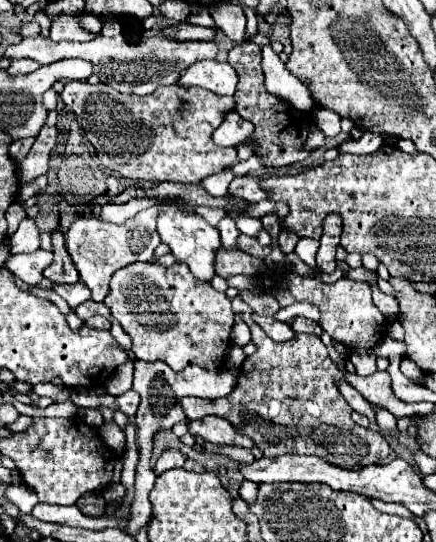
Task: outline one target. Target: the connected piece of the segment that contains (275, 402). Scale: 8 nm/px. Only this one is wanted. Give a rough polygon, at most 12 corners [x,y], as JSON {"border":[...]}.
{"border":[[319,336],[257,352],[231,396],[183,398],[189,420],[225,416],[267,458],[313,454],[359,470],[389,456],[351,420]]}

